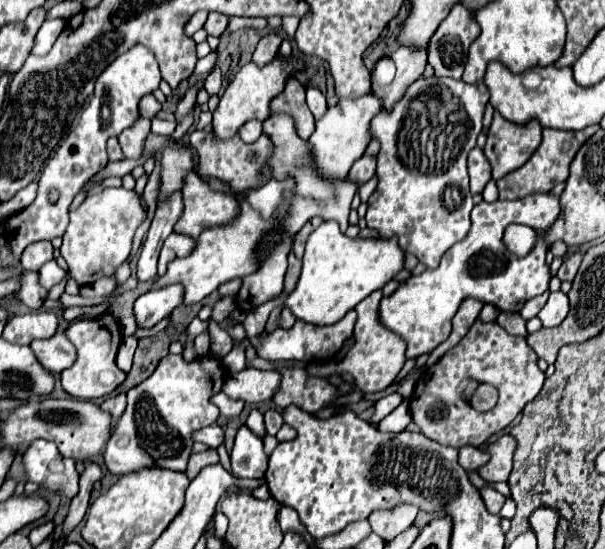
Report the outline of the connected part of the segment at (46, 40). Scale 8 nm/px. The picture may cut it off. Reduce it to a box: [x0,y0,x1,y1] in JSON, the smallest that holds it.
[31,18,63,56]

